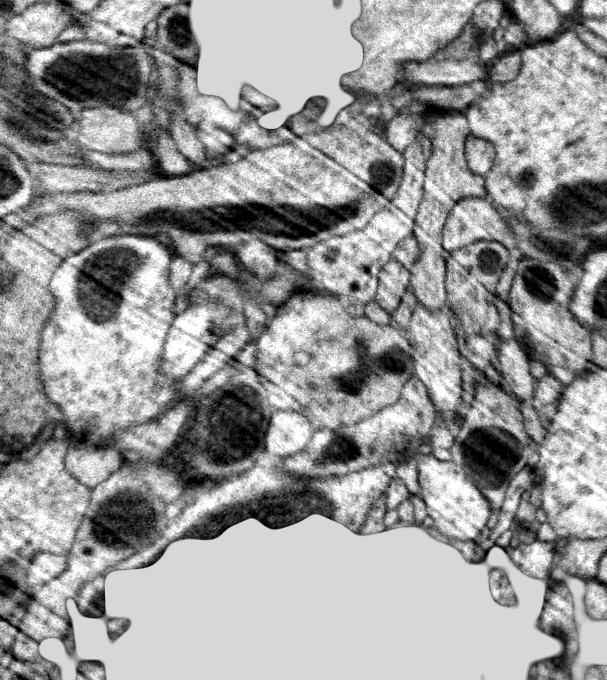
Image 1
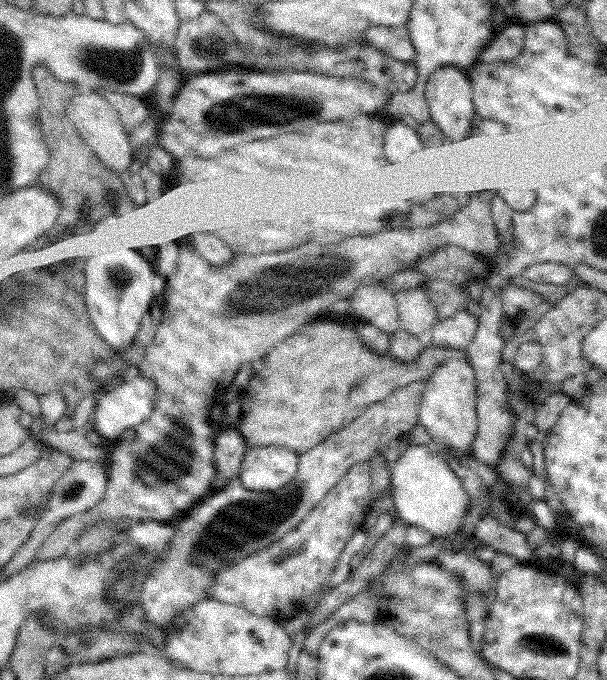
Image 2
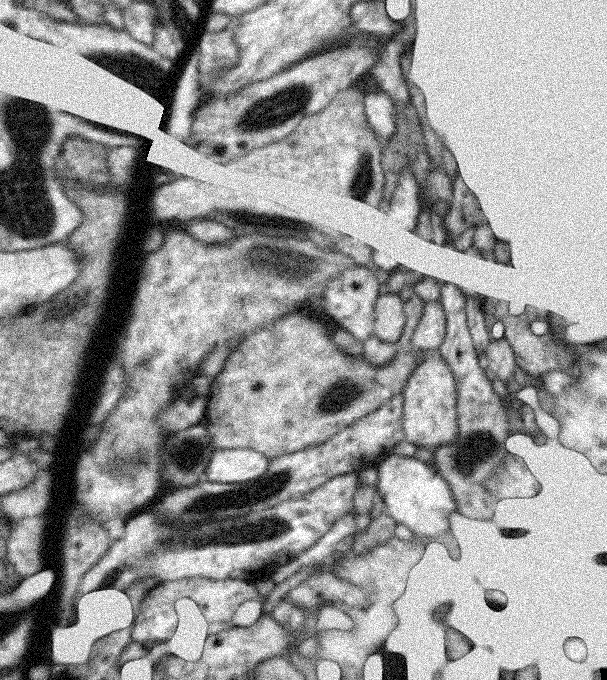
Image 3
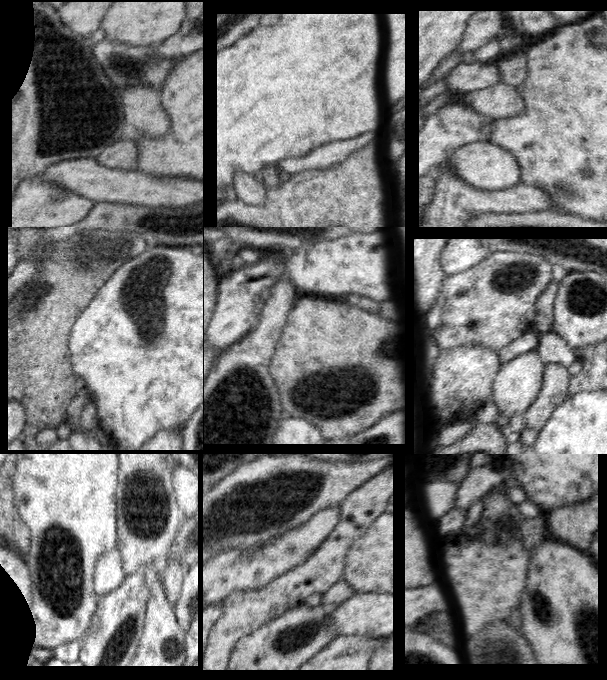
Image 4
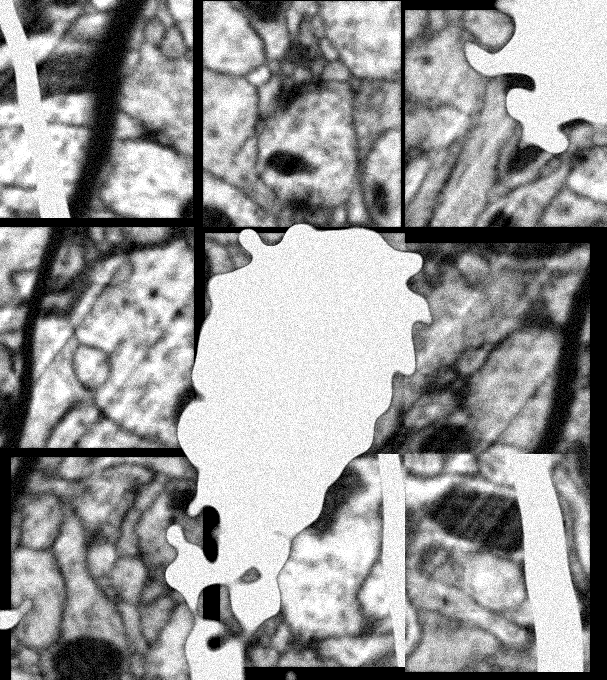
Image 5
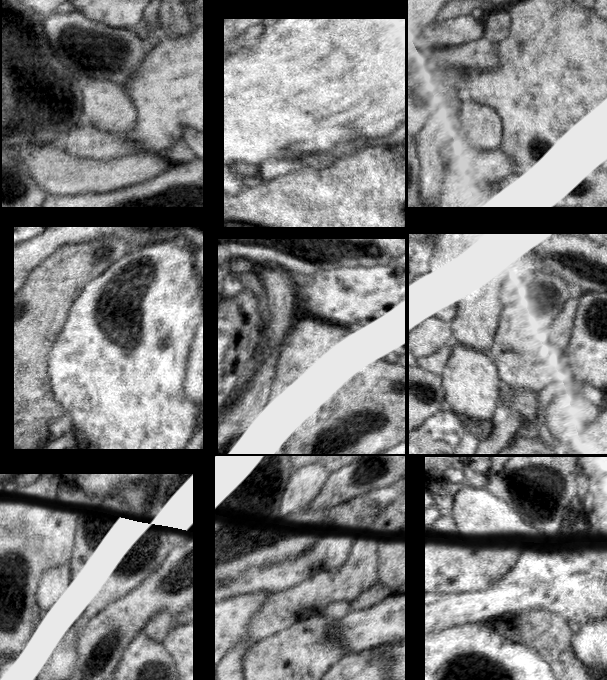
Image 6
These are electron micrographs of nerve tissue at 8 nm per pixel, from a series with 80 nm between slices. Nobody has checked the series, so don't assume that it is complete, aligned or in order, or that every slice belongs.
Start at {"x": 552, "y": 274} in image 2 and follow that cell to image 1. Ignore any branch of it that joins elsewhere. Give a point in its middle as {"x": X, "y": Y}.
{"x": 470, "y": 299}

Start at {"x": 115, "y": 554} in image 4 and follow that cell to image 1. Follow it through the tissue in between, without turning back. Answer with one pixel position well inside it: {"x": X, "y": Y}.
{"x": 47, "y": 567}

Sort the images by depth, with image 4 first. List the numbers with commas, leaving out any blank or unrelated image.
4, 6, 1, 5, 3, 2

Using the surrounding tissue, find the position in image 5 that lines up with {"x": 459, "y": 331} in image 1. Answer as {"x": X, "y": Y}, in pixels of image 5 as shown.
{"x": 72, "y": 555}

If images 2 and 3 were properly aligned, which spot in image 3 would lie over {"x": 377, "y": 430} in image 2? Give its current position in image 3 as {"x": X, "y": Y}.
{"x": 356, "y": 444}

